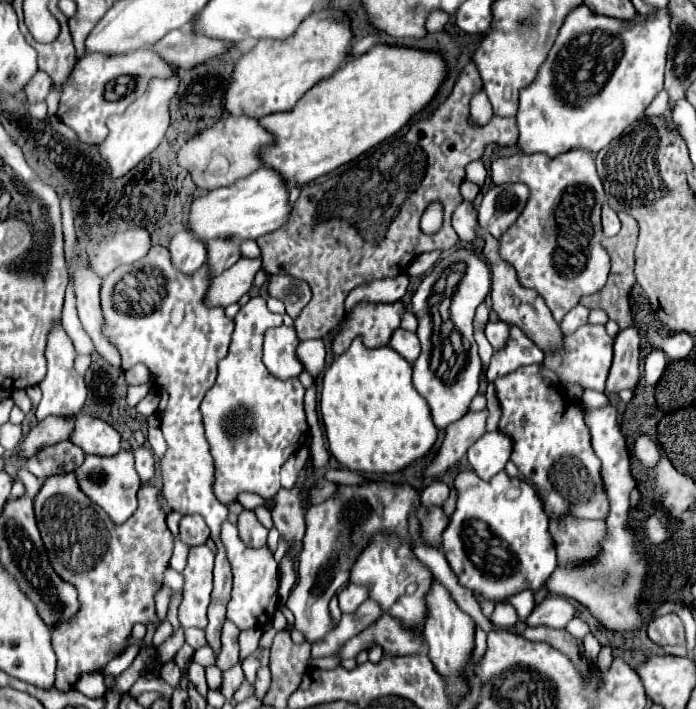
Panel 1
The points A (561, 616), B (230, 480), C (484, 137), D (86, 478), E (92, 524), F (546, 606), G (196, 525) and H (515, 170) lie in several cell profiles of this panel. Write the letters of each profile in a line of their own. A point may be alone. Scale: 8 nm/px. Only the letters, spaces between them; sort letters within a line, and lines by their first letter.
A F
B
C
D
E
G
H

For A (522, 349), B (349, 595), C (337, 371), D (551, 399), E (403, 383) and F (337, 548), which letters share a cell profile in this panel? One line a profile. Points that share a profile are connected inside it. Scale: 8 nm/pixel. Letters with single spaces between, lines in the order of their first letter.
A
B
C E
D
F

